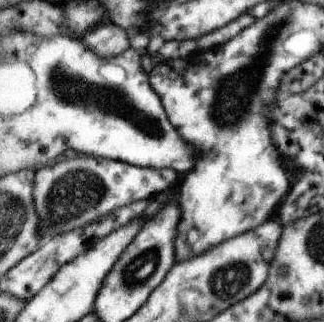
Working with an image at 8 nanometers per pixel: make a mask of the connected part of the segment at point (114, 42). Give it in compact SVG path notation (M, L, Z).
M101 24L95 30L87 32L87 36L83 36L83 42L86 47L90 47L103 58L114 57L126 52L130 46L127 34L123 34L123 30L119 30L119 26L113 24Z

